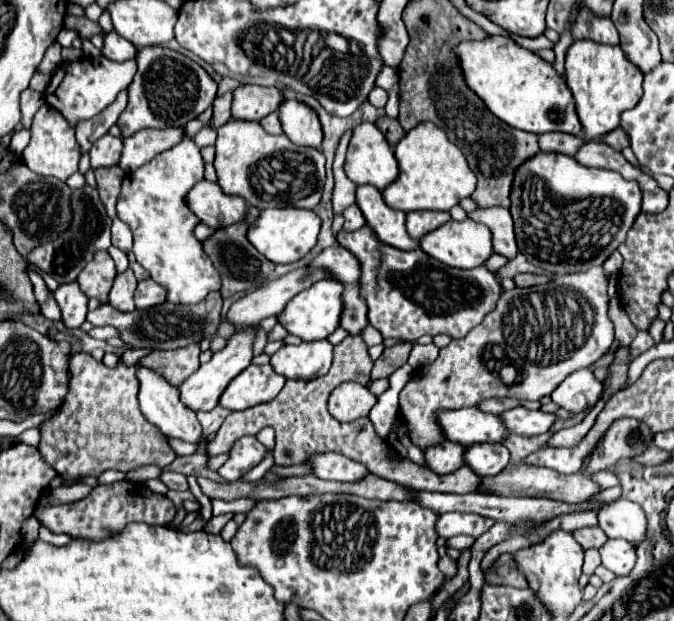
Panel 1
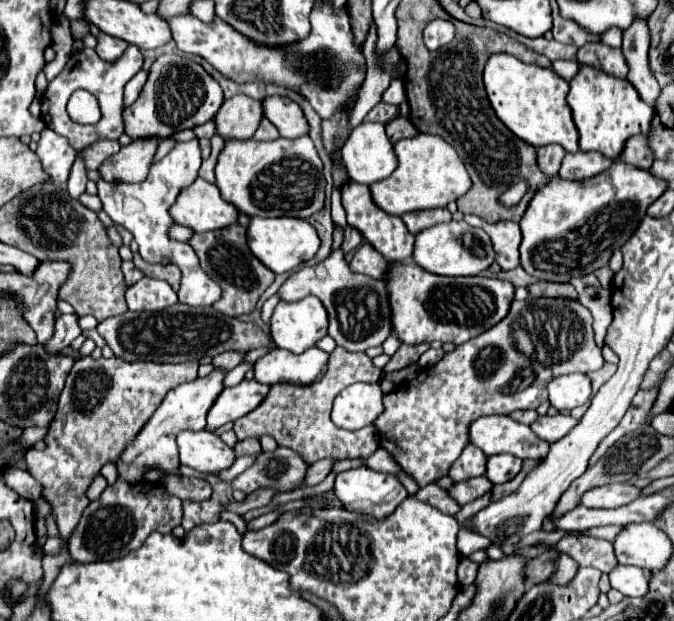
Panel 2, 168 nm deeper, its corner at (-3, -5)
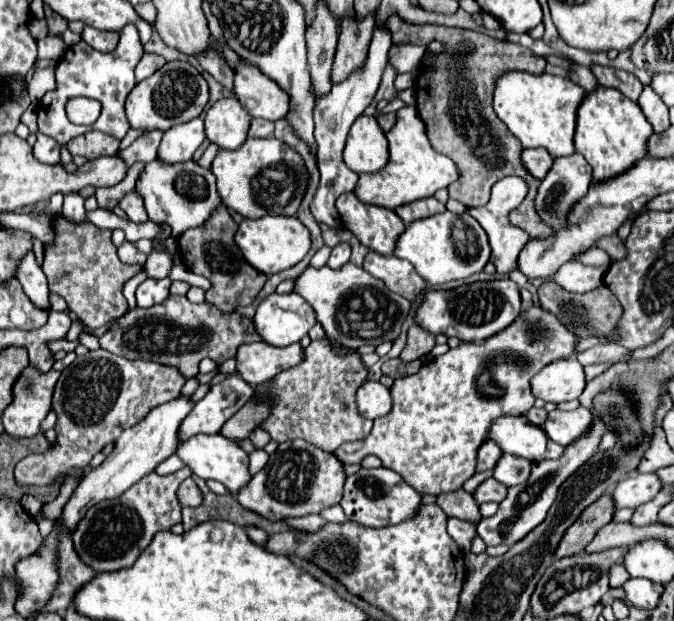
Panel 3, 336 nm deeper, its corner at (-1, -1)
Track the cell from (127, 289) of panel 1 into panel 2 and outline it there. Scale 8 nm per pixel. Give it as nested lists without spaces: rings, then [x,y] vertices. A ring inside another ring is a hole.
[[[123,262],[123,274],[125,274],[127,286],[133,286],[135,282],[139,282],[143,278],[143,272],[133,262]]]

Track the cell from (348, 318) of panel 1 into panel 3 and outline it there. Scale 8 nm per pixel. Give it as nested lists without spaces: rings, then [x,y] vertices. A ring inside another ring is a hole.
[[[351,262],[339,270],[329,266],[307,266],[307,270],[295,280],[295,292],[315,308],[317,320],[325,328],[325,334],[347,348],[359,348],[365,342],[377,346],[381,342],[395,340],[401,332],[403,320],[411,312],[409,300],[391,292],[379,278],[373,278],[369,272]]]

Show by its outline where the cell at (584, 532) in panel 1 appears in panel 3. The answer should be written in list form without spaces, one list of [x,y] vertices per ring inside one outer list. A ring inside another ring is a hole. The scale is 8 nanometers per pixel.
[[[613,564],[613,568],[609,570],[609,582],[611,582],[611,586],[613,586],[613,588],[623,586],[623,580],[625,580],[625,578],[629,578],[629,574],[625,572],[625,568],[619,566],[619,564]]]

